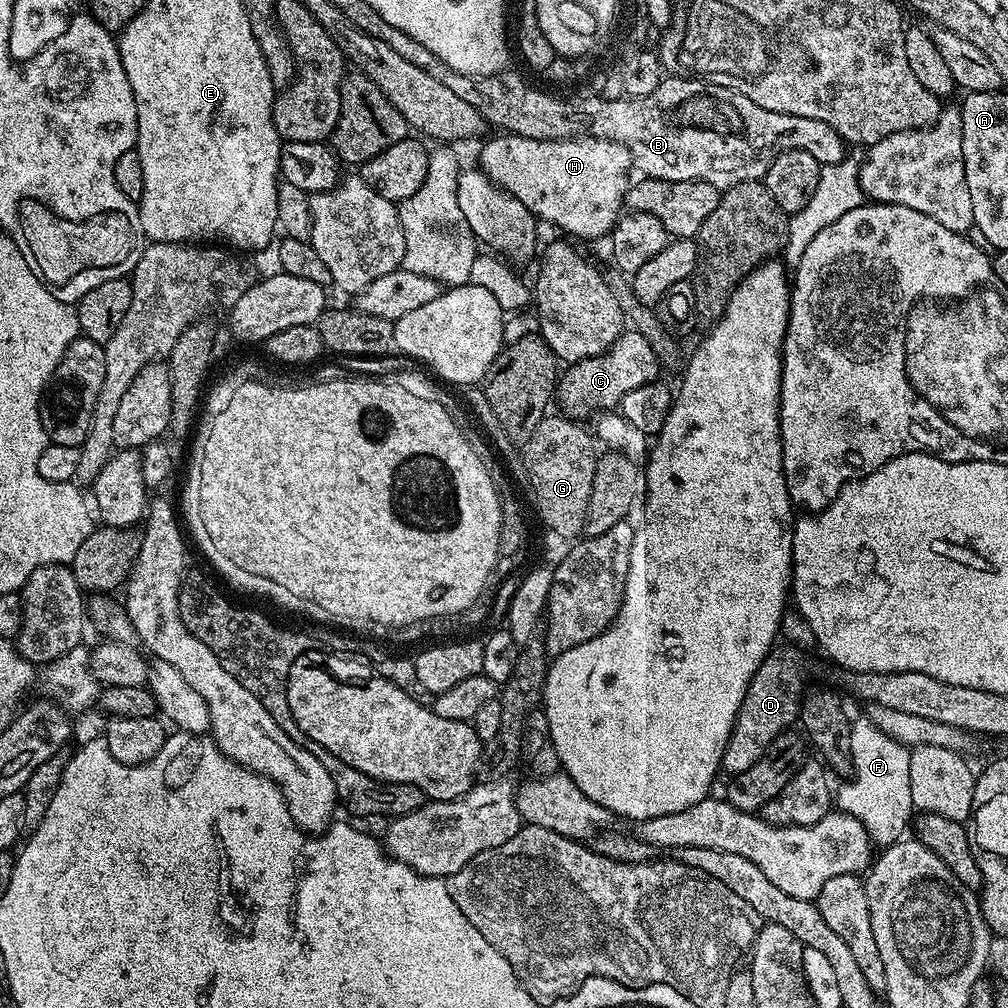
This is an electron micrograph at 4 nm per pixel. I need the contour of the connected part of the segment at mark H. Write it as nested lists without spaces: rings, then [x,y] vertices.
[[[511,134],[496,135],[493,140],[483,141],[478,167],[499,188],[529,208],[537,221],[545,220],[582,240],[607,237],[616,227],[625,207],[624,195],[630,187],[628,171],[631,173],[634,168],[626,146],[597,136],[535,140]]]

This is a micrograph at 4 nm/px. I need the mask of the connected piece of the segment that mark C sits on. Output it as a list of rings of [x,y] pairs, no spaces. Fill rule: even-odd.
[[[635,330],[621,332],[608,351],[594,358],[586,358],[577,364],[567,365],[568,373],[561,375],[558,380],[559,411],[565,417],[582,418],[593,414],[603,414],[615,409],[630,394],[630,390],[638,390],[638,386],[651,384],[662,372],[659,358],[651,349],[650,342]]]

